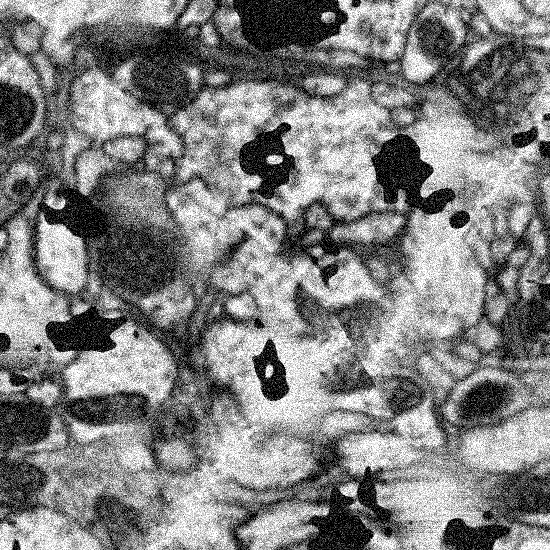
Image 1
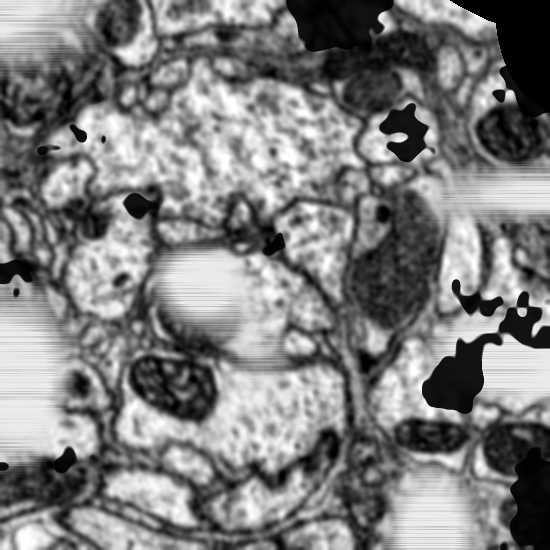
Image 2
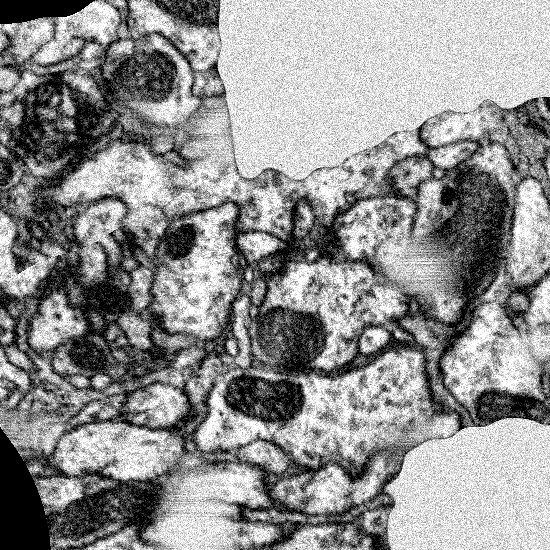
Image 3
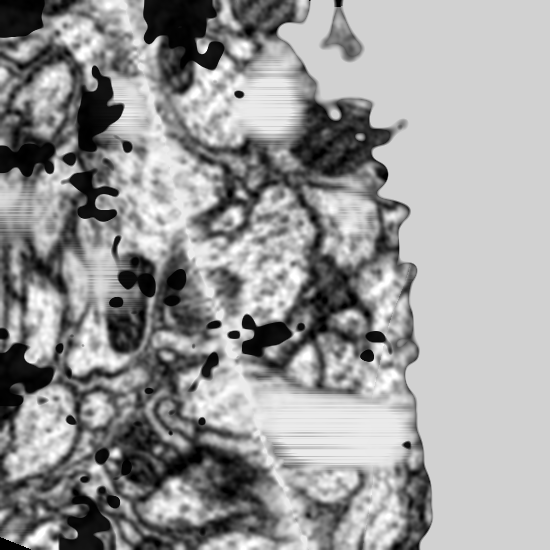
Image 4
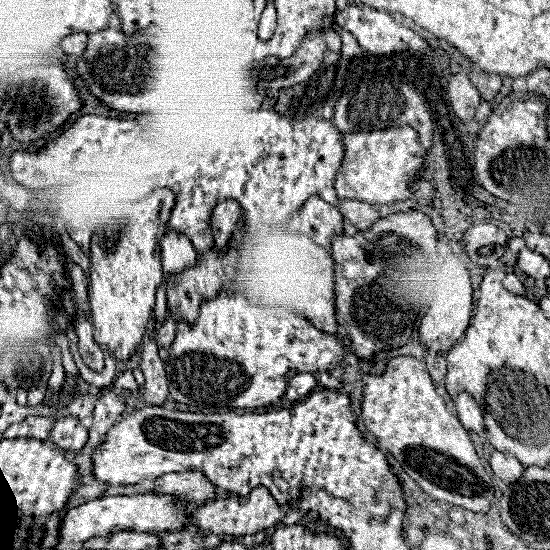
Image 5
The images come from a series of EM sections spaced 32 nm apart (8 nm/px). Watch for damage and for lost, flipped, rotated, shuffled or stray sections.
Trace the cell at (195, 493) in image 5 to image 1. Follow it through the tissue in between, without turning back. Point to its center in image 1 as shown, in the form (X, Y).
(335, 425)

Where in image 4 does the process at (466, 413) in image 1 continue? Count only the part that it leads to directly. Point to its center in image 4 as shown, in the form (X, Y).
(96, 409)

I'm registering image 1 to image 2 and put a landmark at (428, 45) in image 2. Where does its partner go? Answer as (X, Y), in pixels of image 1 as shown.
(101, 43)

